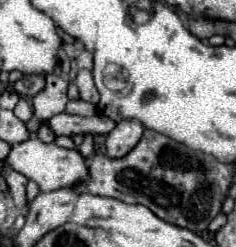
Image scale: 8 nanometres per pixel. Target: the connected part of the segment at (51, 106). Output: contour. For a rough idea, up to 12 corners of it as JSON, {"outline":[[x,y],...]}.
{"outline":[[45,74],[45,88],[33,96],[31,134],[65,110],[67,80]]}

